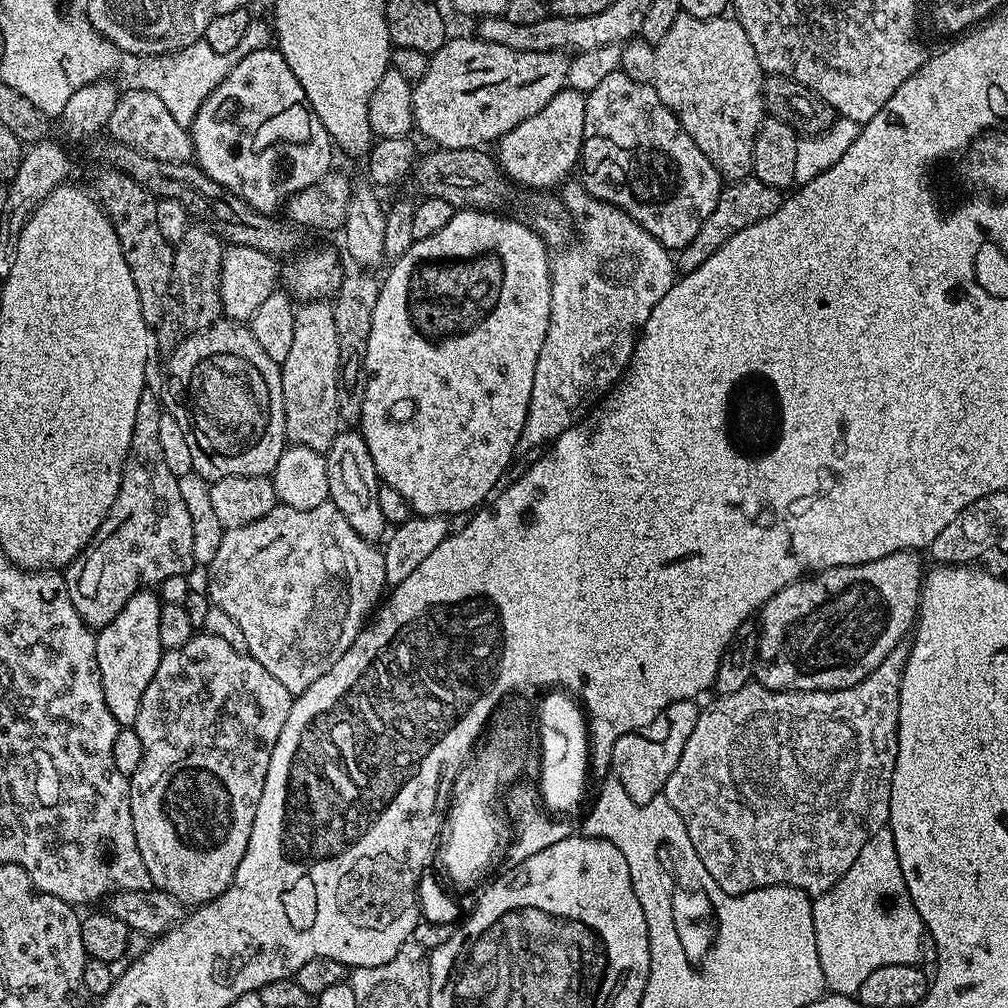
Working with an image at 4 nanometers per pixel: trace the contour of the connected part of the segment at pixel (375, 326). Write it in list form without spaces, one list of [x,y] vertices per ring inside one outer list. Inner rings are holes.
[[[492,210],[457,211],[450,222],[438,230],[438,234],[430,234],[430,238],[422,238],[412,244],[410,250],[406,250],[406,254],[389,267],[392,269],[380,285],[378,306],[374,306],[374,322],[370,325],[370,346],[366,350],[368,381],[359,427],[364,433],[366,446],[370,446],[376,475],[387,487],[398,490],[398,494],[406,498],[409,509],[415,515],[443,514],[452,518],[455,512],[468,514],[481,507],[497,491],[496,483],[503,478],[512,455],[520,448],[522,426],[526,426],[526,414],[530,410],[530,390],[534,390],[534,366],[538,366],[538,350],[542,350],[542,342],[546,342],[546,330],[550,326],[552,285],[549,245],[536,233],[535,227],[528,225],[527,228],[524,223],[523,219]]]

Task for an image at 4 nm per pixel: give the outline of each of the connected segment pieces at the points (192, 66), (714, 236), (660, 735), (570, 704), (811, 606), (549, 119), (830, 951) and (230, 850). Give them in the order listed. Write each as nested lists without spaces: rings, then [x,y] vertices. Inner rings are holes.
[[[203,39],[177,52],[169,52],[166,56],[125,55],[123,59],[125,84],[123,87],[128,90],[150,90],[150,94],[154,94],[170,109],[170,114],[174,114],[176,121],[185,126],[190,126],[194,122],[196,112],[202,106],[202,102],[206,102],[208,95],[228,77],[234,63],[232,56],[218,54],[218,50],[212,49]]]
[[[749,174],[743,180],[734,180],[727,186],[721,187],[718,202],[714,210],[710,210],[706,222],[702,222],[698,234],[690,238],[685,248],[679,249],[674,260],[677,269],[681,273],[698,270],[698,266],[702,266],[702,262],[706,262],[710,254],[722,250],[722,246],[726,246],[726,242],[730,242],[730,238],[734,238],[738,230],[746,230],[746,226],[754,226],[754,222],[762,222],[762,218],[770,218],[770,214],[774,214],[778,206],[782,206],[784,197],[785,193],[781,189],[766,186],[766,182],[762,182],[755,174]]]
[[[696,700],[674,702],[647,730],[622,734],[614,742],[610,772],[631,800],[645,804],[663,793],[670,774],[674,774],[674,766],[678,766],[678,758],[682,758],[686,738],[690,738],[698,722],[700,709]]]
[[[552,690],[548,697],[541,702],[540,708],[538,704],[538,716],[540,712],[540,725],[538,731],[540,734],[540,799],[547,811],[552,814],[568,814],[572,807],[579,802],[584,796],[584,783],[587,782],[588,776],[590,777],[590,757],[588,755],[588,725],[586,723],[585,713],[582,711],[581,705],[569,693],[563,690]]]
[[[916,550],[895,552],[874,562],[825,568],[811,578],[801,578],[786,585],[779,598],[768,601],[758,616],[760,648],[756,652],[755,683],[771,692],[833,692],[862,682],[862,678],[866,678],[866,674],[870,674],[870,670],[874,670],[874,666],[913,631],[926,571],[920,556]],[[795,592],[804,592],[804,597],[797,602],[796,608],[791,608],[784,600],[790,599]]]
[[[567,86],[560,89],[538,114],[518,122],[512,132],[507,132],[498,141],[498,163],[504,174],[514,182],[520,180],[544,180],[548,190],[563,185],[573,175],[580,159],[580,148],[584,145],[584,123],[586,122],[586,96],[577,88]]]
[[[890,831],[870,837],[868,847],[862,850],[862,854],[858,854],[858,858],[854,858],[854,866],[842,874],[835,886],[812,900],[812,913],[814,942],[818,942],[818,962],[822,962],[824,987],[837,997],[855,997],[862,982],[866,982],[874,970],[882,970],[882,966],[921,963],[919,947],[925,927],[920,911],[910,898],[910,890],[906,890],[906,878],[902,878],[902,866],[898,866],[898,850],[894,847],[894,834]]]
[[[203,630],[197,631],[190,642],[183,646],[165,651],[158,662],[158,670],[154,670],[154,678],[150,678],[150,686],[146,686],[146,694],[142,694],[142,706],[138,706],[138,718],[135,722],[138,738],[142,738],[142,766],[130,777],[130,814],[134,814],[134,838],[138,838],[138,850],[142,854],[142,862],[146,862],[146,874],[150,874],[152,888],[157,892],[165,892],[178,898],[185,906],[209,904],[218,894],[222,894],[232,885],[234,874],[238,870],[238,862],[242,862],[242,854],[248,852],[250,830],[254,826],[254,814],[258,814],[258,802],[262,798],[262,790],[266,786],[266,770],[270,766],[270,754],[274,754],[274,742],[278,742],[278,734],[282,734],[282,726],[286,726],[286,718],[290,718],[290,706],[294,696],[247,651],[239,652],[230,646],[224,638]]]

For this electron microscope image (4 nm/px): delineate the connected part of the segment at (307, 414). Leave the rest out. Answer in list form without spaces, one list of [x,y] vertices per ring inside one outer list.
[[[309,299],[296,310],[294,339],[286,353],[286,362],[280,365],[284,413],[286,414],[286,437],[291,443],[310,446],[310,450],[327,453],[334,438],[342,431],[338,410],[338,333],[334,330],[334,310],[327,299]]]

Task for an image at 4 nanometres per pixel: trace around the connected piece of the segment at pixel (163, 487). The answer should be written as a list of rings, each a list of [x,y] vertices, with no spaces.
[[[145,390],[142,398],[138,398],[138,414],[134,414],[134,434],[130,438],[130,450],[124,459],[124,469],[120,475],[120,489],[114,498],[114,506],[109,510],[102,526],[98,526],[98,530],[92,535],[92,541],[84,547],[84,551],[71,564],[67,565],[66,571],[63,573],[66,590],[70,594],[70,602],[74,602],[74,610],[78,610],[82,622],[86,622],[93,630],[105,628],[107,624],[114,622],[114,618],[118,618],[122,606],[126,606],[126,602],[130,602],[130,598],[134,598],[134,594],[145,586],[158,586],[163,580],[171,576],[188,576],[191,573],[191,568],[197,567],[194,558],[194,526],[191,525],[190,514],[186,511],[186,501],[182,499],[182,490],[178,490],[180,477],[170,474],[170,466],[166,466],[166,457],[162,455],[162,442],[158,442],[158,429],[164,415],[161,397],[157,393],[155,396],[152,390]]]

